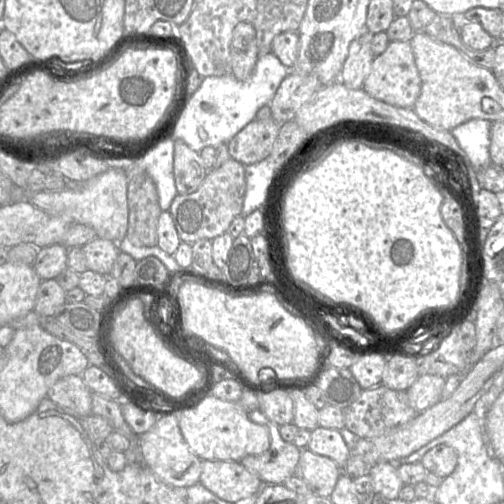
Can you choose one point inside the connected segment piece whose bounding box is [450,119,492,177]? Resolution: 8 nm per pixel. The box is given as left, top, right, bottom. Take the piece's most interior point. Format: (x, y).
(473, 136)

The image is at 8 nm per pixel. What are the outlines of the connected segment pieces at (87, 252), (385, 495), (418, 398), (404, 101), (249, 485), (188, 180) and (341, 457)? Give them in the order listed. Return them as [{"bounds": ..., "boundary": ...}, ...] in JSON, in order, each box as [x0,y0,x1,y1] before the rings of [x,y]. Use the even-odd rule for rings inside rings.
[{"bounds":[83,237,118,275],"boundary":[[[96,237],[83,247],[87,268],[102,275],[111,273],[118,257],[118,243]]]},{"bounds":[370,462,404,502],"boundary":[[[380,462],[370,467],[374,491],[378,498],[388,502],[397,502],[404,483],[399,477],[395,463]]]},{"bounds":[406,374,446,413],"boundary":[[[424,374],[406,390],[410,404],[417,413],[425,411],[441,400],[446,378],[435,374]]]},{"bounds":[362,40,421,108],"boundary":[[[410,40],[390,41],[386,50],[376,56],[362,89],[371,97],[387,104],[413,108],[421,91],[421,78],[415,64]]]},{"bounds":[199,460,263,502],"boundary":[[[202,460],[202,472],[199,482],[217,497],[227,502],[237,502],[255,493],[260,494],[263,488],[261,479],[245,468],[241,461]]]},{"bounds":[173,140,208,194],"boundary":[[[182,140],[174,145],[173,173],[178,194],[195,192],[208,174],[200,152],[192,150]]]},{"bounds":[307,426,351,469],"boundary":[[[321,426],[311,431],[307,448],[313,453],[331,458],[341,469],[351,456],[351,450],[340,431]]]}]

